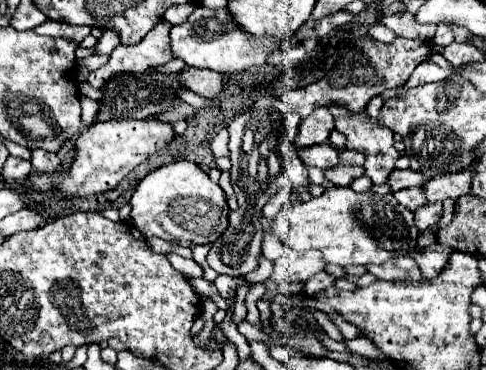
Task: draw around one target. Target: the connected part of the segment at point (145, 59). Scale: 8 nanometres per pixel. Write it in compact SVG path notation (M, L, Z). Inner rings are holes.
M160 21L138 45L118 45L110 61L92 71L88 75L88 83L96 89L102 91L102 85L110 81L110 77L118 77L118 73L134 73L140 75L146 69L156 69L158 65L170 61L170 23Z

